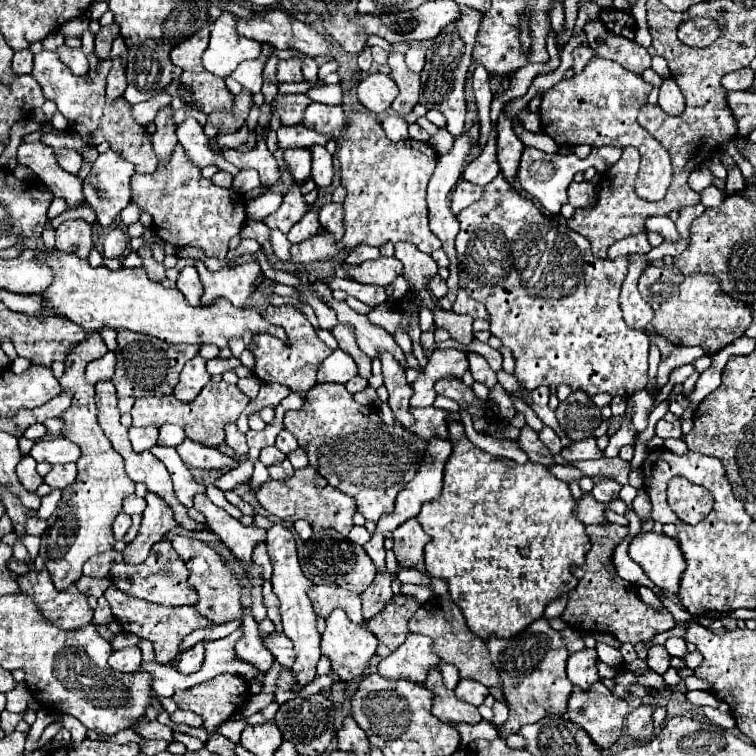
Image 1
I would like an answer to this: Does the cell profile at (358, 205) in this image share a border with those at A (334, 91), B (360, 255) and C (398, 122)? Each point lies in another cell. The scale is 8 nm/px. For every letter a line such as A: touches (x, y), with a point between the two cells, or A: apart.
A: touches (326, 103)
B: touches (367, 245)
C: touches (387, 134)

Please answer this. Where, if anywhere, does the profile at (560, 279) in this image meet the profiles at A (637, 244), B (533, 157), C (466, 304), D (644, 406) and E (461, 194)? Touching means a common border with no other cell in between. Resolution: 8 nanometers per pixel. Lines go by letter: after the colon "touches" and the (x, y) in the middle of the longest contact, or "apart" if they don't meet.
A: touches (617, 257)
B: touches (538, 204)
C: touches (476, 300)
D: touches (635, 391)
E: touches (473, 202)

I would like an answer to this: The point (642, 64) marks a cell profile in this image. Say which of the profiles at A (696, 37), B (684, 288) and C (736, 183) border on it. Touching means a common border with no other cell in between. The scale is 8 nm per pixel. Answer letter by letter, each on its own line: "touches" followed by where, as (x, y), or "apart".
A: apart
B: apart
C: apart

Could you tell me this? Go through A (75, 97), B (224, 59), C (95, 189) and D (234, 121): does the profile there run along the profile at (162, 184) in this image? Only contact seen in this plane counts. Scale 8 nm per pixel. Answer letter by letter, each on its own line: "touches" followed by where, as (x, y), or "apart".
A: touches (148, 172)
B: apart
C: touches (130, 186)
D: apart

